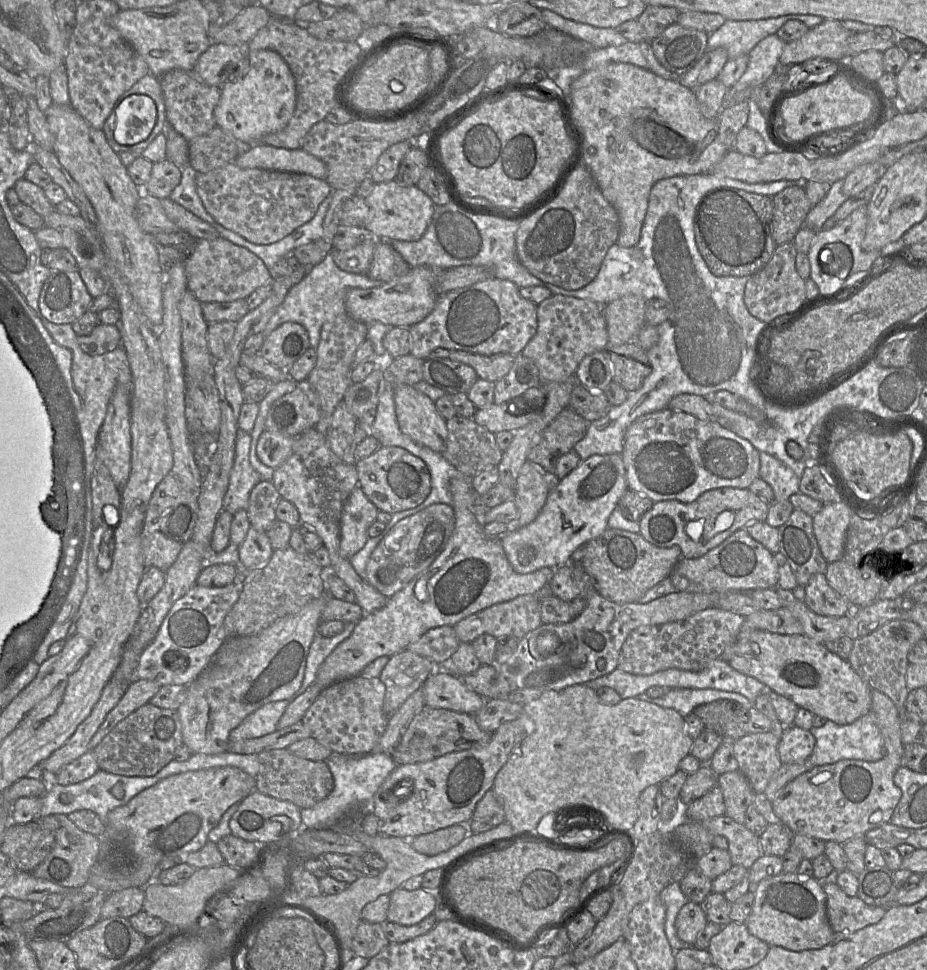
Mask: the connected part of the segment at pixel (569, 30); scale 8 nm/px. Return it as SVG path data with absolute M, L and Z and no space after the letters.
M542 9L541 13L548 27L562 31L576 39L586 41L594 48L619 46L628 42L615 28L599 28L576 22L547 9Z

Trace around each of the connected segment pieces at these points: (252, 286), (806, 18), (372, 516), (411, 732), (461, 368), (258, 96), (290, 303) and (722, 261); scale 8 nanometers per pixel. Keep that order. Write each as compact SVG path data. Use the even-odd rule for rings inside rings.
M222 237L198 239L193 252L183 261L188 290L199 302L229 302L246 299L257 288L272 283L269 268L248 249Z
M788 14L759 20L726 20L719 29L708 35L708 50L724 48L728 59L748 56L758 42L776 34L788 20L799 20L809 28L824 21L820 16L809 14Z
M355 487L342 509L340 519L341 555L349 559L363 548L369 526L377 521L378 508L367 498L361 487Z
M424 705L390 755L398 766L426 762L447 753L485 746L492 734L479 727L474 715Z
M449 358L426 359L422 370L422 380L447 393L467 394L479 378L474 368Z
M246 50L238 69L220 88L220 99L214 109L216 126L245 144L258 143L264 136L283 129L292 118L296 107L295 78L282 56L272 50Z
M330 252L320 263L314 265L299 283L289 290L284 301L261 333L267 336L285 322L296 322L306 328L309 334L310 348L316 349L320 340L322 325L340 314L348 313L345 307L345 298L349 289L373 288L381 286L383 283L380 280L370 279L366 274L355 274L341 270L334 262Z
M735 188L709 191L699 202L694 217L695 242L710 272L716 277L750 277L772 258L776 243L772 238L772 197Z

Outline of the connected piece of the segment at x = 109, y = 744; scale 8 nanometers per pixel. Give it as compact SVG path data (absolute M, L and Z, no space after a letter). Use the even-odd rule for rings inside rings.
M147 703L120 721L92 750L99 770L137 777L158 773L174 759L177 748L183 744L182 726L177 711Z

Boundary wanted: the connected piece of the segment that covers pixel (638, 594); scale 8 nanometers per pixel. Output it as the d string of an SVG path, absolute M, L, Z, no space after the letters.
M607 528L599 537L587 543L581 566L589 575L593 588L601 596L616 603L630 603L638 601L649 589L669 577L681 557L679 546L658 547L646 541L640 533Z

